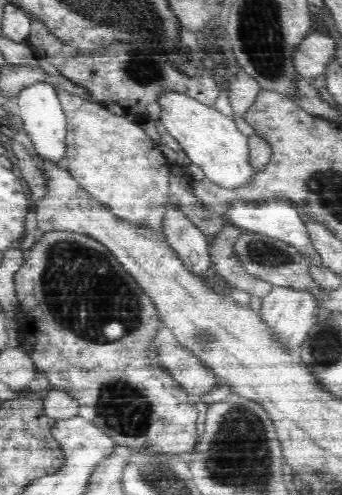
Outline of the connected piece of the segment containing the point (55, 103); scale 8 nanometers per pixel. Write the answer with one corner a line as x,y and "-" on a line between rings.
45,81
32,84
19,92
17,100
22,128
31,139
37,157
55,165
64,164
67,152
67,115
62,109
59,95
57,95
54,86
45,83

